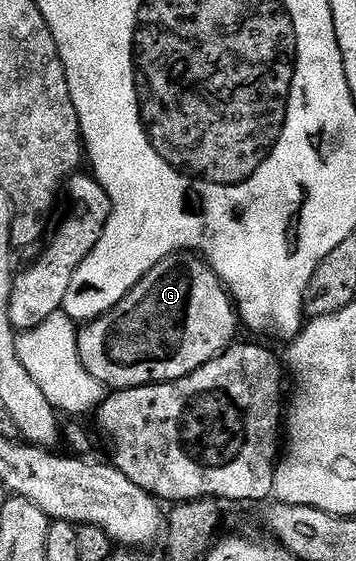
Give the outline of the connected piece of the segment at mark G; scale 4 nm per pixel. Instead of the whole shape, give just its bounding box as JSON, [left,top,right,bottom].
[77,252,239,391]

